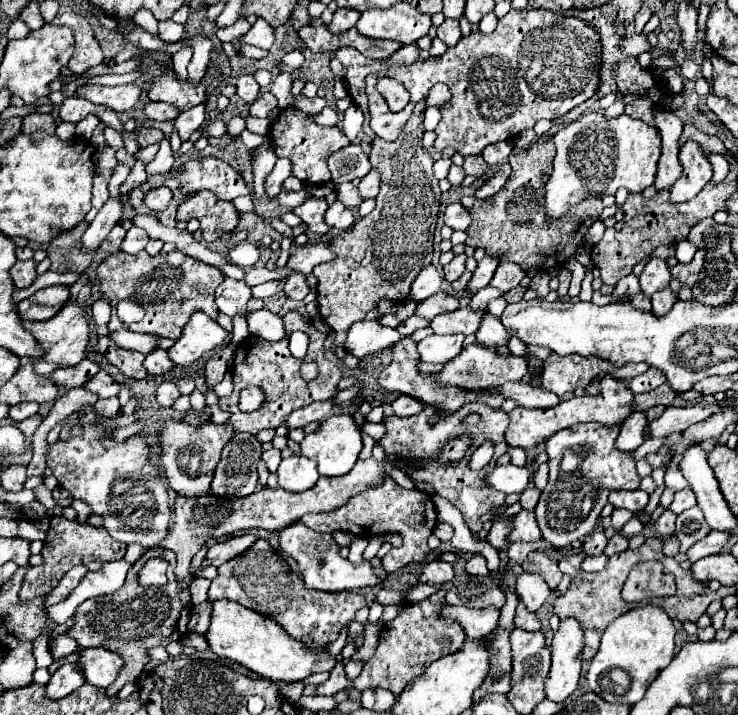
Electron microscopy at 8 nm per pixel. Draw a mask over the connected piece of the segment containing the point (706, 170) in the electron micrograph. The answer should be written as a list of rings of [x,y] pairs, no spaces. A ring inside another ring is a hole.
[[[687,142],[681,152],[679,160],[683,166],[681,178],[671,186],[671,202],[687,202],[701,192],[701,188],[711,180],[713,168],[709,160],[701,154],[697,142]]]

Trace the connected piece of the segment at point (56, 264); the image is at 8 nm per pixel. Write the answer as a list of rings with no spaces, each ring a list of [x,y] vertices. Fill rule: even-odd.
[[[81,222],[79,226],[59,234],[49,242],[47,256],[51,260],[53,272],[77,272],[83,274],[83,270],[93,262],[95,256],[81,254],[81,236],[87,228],[87,222]]]

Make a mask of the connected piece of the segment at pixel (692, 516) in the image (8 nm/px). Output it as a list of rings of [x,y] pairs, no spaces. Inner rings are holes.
[[[693,506],[693,508],[689,508],[689,510],[685,510],[683,514],[677,516],[675,536],[681,542],[681,552],[685,552],[691,544],[705,538],[709,532],[711,532],[711,528],[707,526],[699,506]]]

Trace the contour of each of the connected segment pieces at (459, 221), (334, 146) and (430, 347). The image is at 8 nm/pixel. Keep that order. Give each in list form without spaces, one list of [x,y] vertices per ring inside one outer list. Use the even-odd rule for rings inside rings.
[[[459,202],[449,204],[445,208],[445,224],[451,226],[453,230],[467,230],[469,224],[471,224],[471,214]]]
[[[291,106],[279,112],[277,120],[271,124],[269,138],[275,146],[275,154],[289,158],[293,162],[293,176],[303,180],[307,186],[329,182],[331,180],[331,174],[327,168],[329,154],[349,144],[347,136],[337,126],[319,126],[305,112]]]
[[[433,334],[417,342],[417,352],[423,362],[445,364],[461,352],[463,340],[465,340],[465,334],[447,334],[447,336]]]

